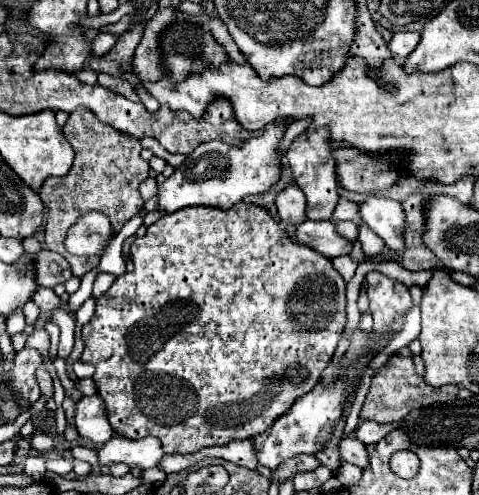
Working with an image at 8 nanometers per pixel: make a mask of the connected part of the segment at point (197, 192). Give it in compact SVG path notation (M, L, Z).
M269 124L261 136L247 140L241 146L229 146L225 142L205 142L191 154L187 154L185 162L175 168L173 176L169 176L157 192L157 210L163 214L177 212L187 206L213 206L227 210L245 196L261 194L269 190L279 180L281 160L277 156L277 144L285 132L285 126Z

